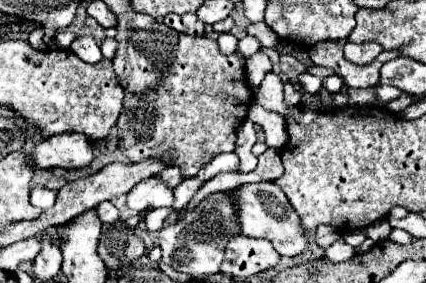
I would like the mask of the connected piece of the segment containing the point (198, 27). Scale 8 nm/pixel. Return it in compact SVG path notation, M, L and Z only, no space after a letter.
M185 13L185 15L167 15L163 21L167 27L179 31L179 33L187 33L187 35L203 35L203 27L205 23L195 15L195 13Z

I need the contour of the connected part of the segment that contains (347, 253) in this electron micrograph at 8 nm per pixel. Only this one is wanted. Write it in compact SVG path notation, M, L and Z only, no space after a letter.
M339 239L339 241L337 241L337 243L333 243L329 249L325 249L325 253L323 253L323 257L321 257L321 259L337 263L337 261L351 259L353 255L355 255L355 249L353 249L351 245L347 245L343 239Z

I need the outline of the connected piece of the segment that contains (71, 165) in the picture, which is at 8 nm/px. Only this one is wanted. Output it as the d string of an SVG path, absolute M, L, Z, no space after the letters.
M61 133L43 139L29 153L31 165L37 169L81 169L95 157L95 145L79 133Z

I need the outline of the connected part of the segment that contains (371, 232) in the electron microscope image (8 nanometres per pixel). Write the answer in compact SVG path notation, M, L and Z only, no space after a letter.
M387 219L369 225L369 227L365 229L365 235L367 235L369 239L373 239L373 241L383 241L383 239L387 239L387 237L389 237L389 223L387 223Z

